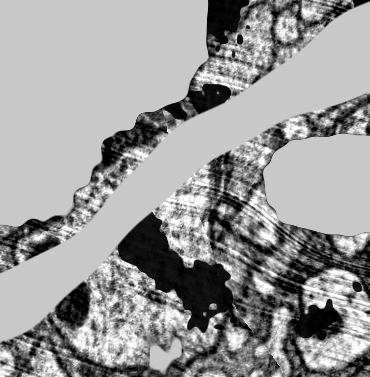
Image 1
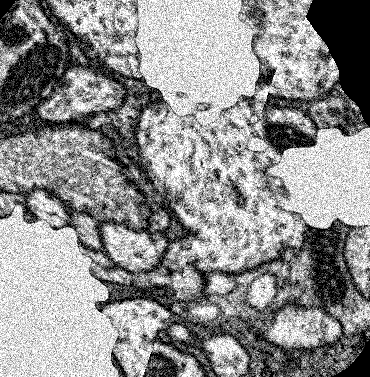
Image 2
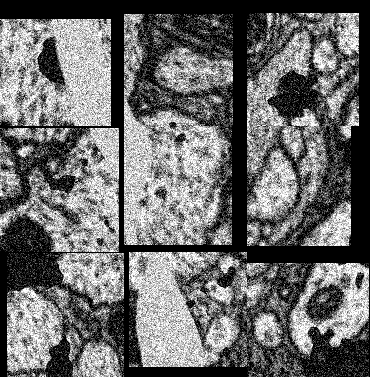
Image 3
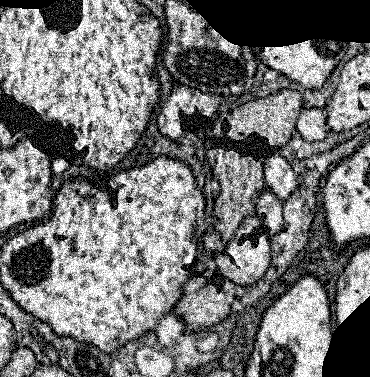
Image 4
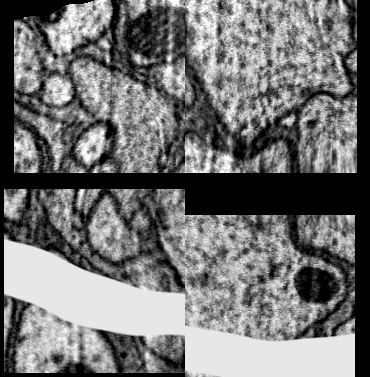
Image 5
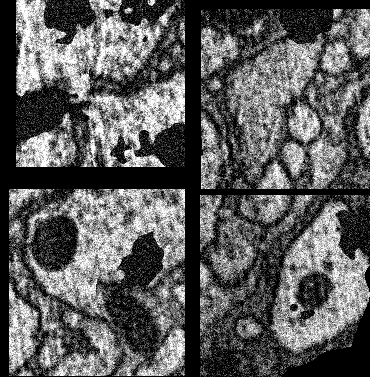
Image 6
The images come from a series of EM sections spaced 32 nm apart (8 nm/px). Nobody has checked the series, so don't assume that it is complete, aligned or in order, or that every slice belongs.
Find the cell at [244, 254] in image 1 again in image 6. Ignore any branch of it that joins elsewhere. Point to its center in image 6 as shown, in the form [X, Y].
[234, 253]

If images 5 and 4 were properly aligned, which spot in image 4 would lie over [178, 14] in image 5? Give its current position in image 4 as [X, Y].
[186, 52]

